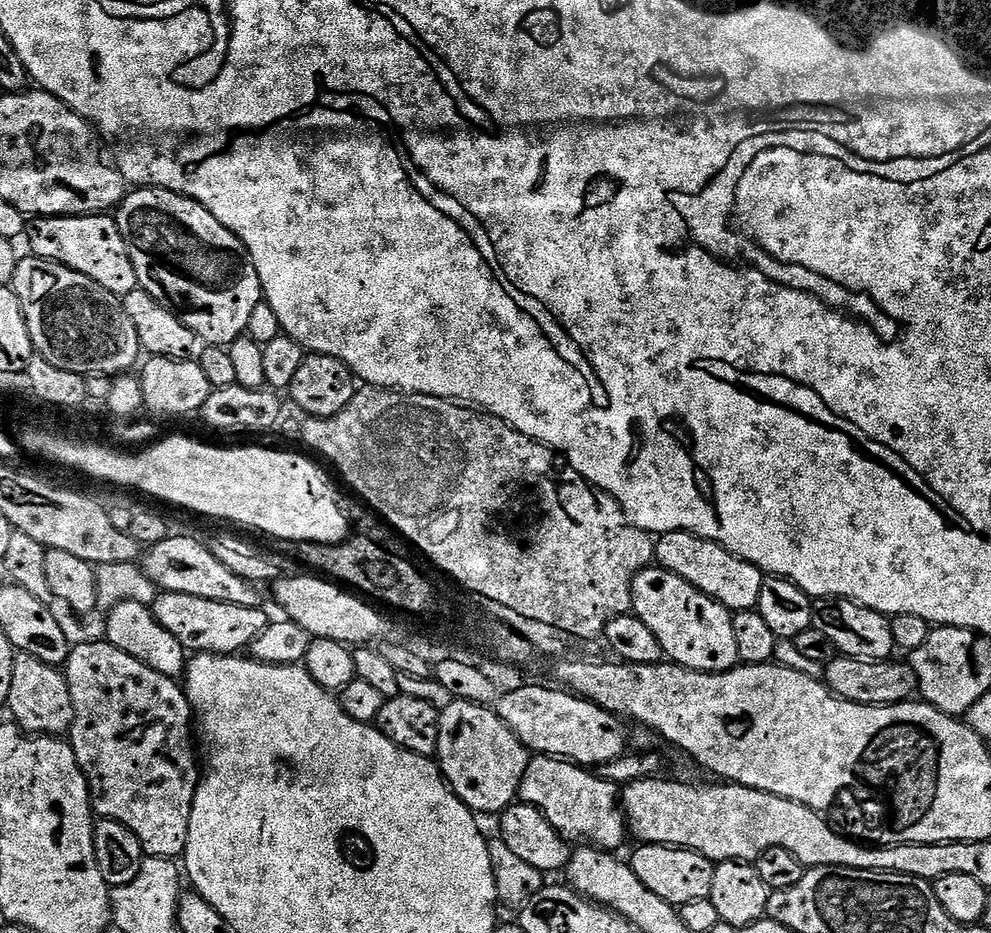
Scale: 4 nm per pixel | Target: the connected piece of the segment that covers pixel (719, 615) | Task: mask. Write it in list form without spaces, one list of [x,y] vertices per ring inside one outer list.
[[[659,566],[642,569],[632,583],[631,611],[639,620],[646,622],[646,626],[650,626],[650,631],[654,633],[654,638],[658,638],[665,657],[671,663],[681,664],[695,672],[729,672],[731,668],[737,667],[740,655],[734,639],[733,613],[690,586],[690,582],[678,578],[678,574],[667,572]]]

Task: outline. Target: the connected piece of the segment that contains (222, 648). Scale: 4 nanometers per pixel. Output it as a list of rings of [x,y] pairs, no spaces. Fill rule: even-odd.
[[[160,592],[150,606],[152,613],[182,642],[189,653],[213,652],[215,656],[231,656],[247,649],[270,623],[270,616],[263,607],[247,608],[226,602],[214,602],[210,598],[194,598],[194,594]]]

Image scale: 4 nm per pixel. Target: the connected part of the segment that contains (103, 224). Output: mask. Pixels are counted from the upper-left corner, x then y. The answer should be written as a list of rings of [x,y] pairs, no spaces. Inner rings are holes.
[[[111,215],[41,216],[33,224],[36,225],[30,228],[31,255],[66,266],[78,274],[86,274],[86,278],[98,282],[110,290],[110,294],[121,298],[138,287],[134,262],[130,262],[130,250],[126,250],[122,230],[118,230]]]

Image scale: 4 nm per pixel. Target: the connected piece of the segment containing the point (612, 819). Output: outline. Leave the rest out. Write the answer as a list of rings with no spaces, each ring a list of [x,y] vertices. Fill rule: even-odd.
[[[533,755],[526,766],[526,774],[520,783],[519,799],[523,803],[534,806],[549,822],[560,831],[560,835],[569,841],[583,842],[585,845],[601,850],[620,850],[624,839],[629,839],[630,833],[624,818],[621,797],[617,785],[604,781],[596,776],[595,771],[574,764],[570,760],[561,760],[555,756]]]

